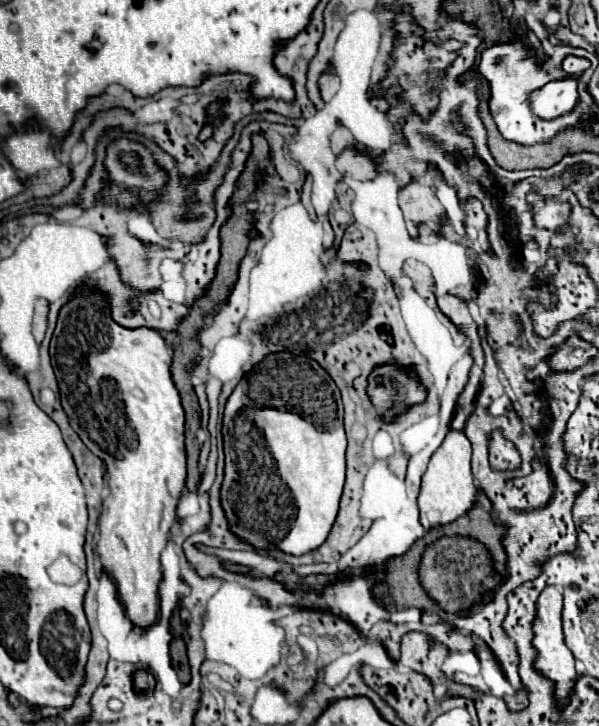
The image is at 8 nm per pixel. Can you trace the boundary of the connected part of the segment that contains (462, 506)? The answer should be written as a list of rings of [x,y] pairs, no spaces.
[[[462,430],[448,432],[442,446],[430,458],[426,474],[422,476],[422,490],[418,496],[420,524],[424,526],[424,530],[450,524],[456,518],[468,514],[474,508],[474,504],[476,504],[476,488],[470,470],[470,442]]]

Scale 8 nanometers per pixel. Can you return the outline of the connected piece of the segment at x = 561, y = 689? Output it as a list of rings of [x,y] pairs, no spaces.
[[[546,586],[536,600],[536,622],[532,624],[532,646],[536,646],[534,670],[554,684],[554,698],[560,708],[566,708],[576,688],[576,660],[564,644],[562,636],[562,594],[554,586]]]

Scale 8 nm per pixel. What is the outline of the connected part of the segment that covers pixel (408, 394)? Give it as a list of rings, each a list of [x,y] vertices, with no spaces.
[[[400,366],[376,368],[368,380],[368,394],[376,412],[388,420],[426,398],[426,390],[420,382]]]

